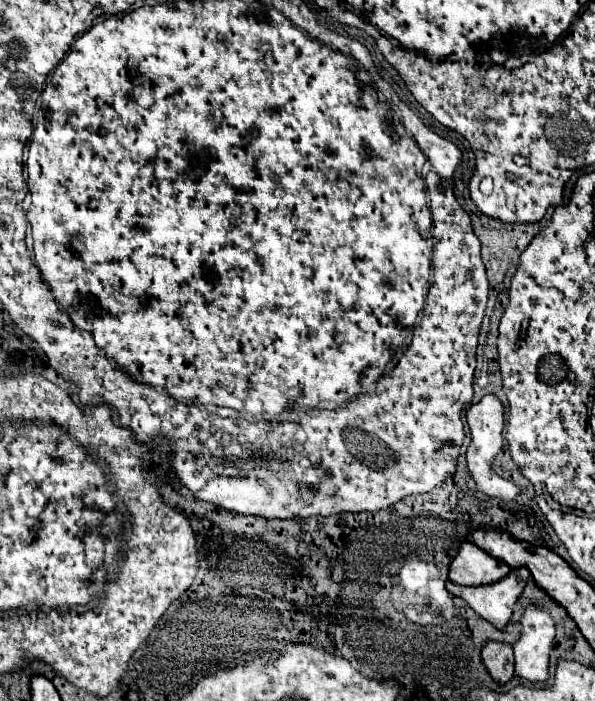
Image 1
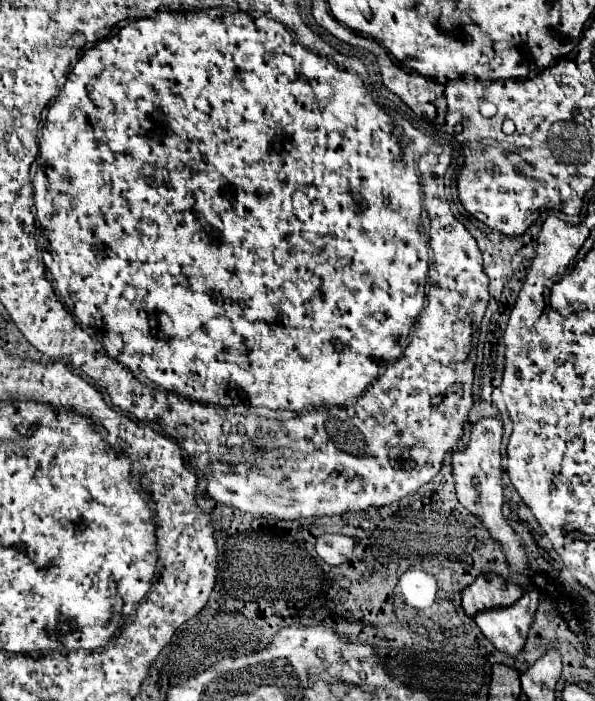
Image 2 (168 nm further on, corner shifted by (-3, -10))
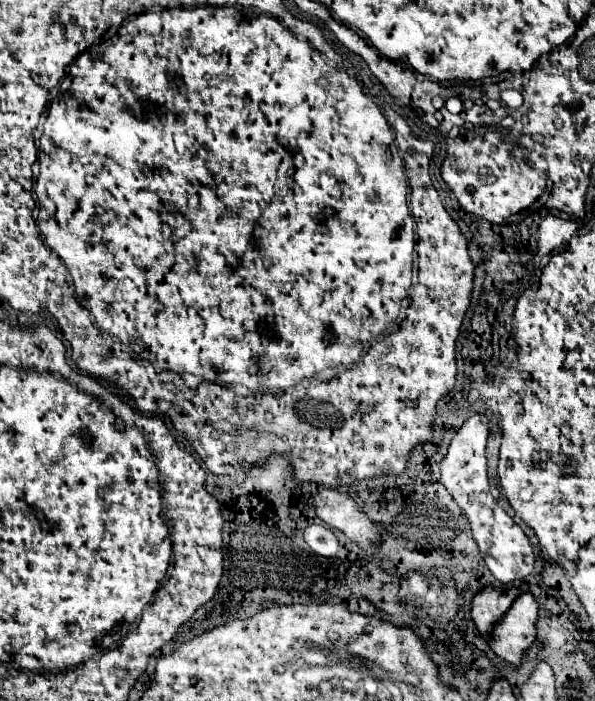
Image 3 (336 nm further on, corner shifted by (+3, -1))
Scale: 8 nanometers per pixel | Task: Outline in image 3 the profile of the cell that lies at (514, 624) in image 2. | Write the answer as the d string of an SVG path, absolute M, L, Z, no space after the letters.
M522 593L514 599L506 615L494 625L488 645L492 651L512 665L520 665L522 653L532 645L536 637L538 603L532 593Z

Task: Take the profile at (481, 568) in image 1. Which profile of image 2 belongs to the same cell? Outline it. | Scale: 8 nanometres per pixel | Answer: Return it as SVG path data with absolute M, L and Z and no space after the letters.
M482 574L464 590L462 608L470 618L474 618L486 610L512 606L522 594L524 590L520 586L508 584L498 574Z

